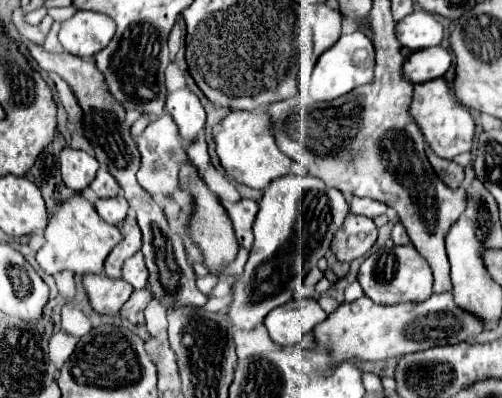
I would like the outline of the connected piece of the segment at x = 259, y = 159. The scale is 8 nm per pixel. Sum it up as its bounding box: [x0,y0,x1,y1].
[216,110,292,188]

